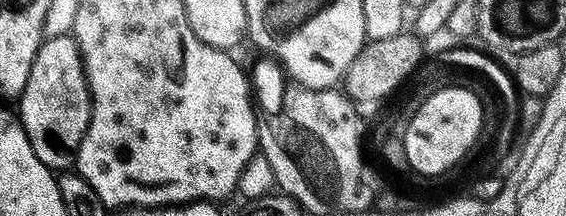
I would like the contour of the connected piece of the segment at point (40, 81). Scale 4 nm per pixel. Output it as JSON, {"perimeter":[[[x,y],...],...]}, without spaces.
{"perimeter":[[[74,36],[47,37],[39,46],[37,55],[33,59],[33,67],[29,71],[29,83],[25,83],[25,91],[17,99],[19,111],[17,118],[23,125],[25,135],[32,144],[36,157],[52,171],[67,171],[75,165],[75,157],[79,154],[81,139],[89,127],[91,118],[91,88],[83,70],[83,56]]]}

